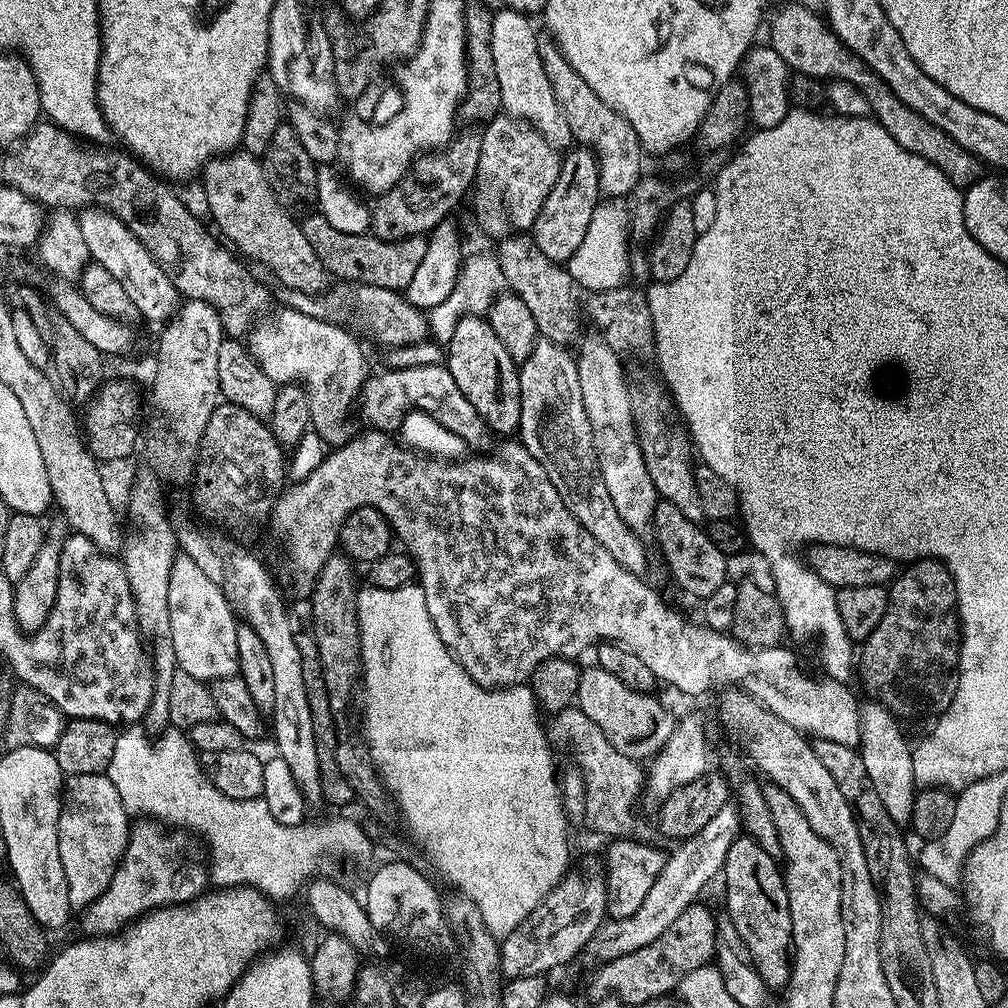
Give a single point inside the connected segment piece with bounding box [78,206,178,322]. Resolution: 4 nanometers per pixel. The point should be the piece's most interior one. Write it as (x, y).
(109, 242)

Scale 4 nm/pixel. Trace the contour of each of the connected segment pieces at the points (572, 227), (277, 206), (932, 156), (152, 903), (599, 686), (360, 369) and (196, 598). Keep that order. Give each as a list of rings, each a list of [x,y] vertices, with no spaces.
[[[573,146],[563,153],[558,182],[554,182],[550,194],[546,194],[546,202],[542,202],[542,210],[538,210],[538,218],[533,222],[530,235],[532,241],[546,254],[546,258],[557,262],[567,262],[574,250],[582,243],[586,235],[594,208],[602,199],[598,182],[598,162],[591,148]]]
[[[243,150],[215,156],[202,169],[202,183],[211,222],[228,235],[227,243],[241,257],[265,264],[281,280],[284,288],[313,294],[323,293],[327,289],[324,288],[330,283],[327,270],[318,254],[314,254],[314,246],[306,242],[303,227],[292,217],[295,215],[281,204],[274,190],[270,190],[263,163],[257,157]]]
[[[797,2],[784,4],[773,14],[769,24],[767,21],[766,32],[767,28],[767,43],[778,54],[778,58],[788,64],[793,73],[810,75],[823,82],[845,80],[865,96],[869,113],[884,127],[886,134],[890,134],[890,138],[898,142],[898,146],[916,152],[934,166],[938,166],[938,170],[942,170],[942,174],[946,174],[946,178],[950,178],[950,182],[954,182],[961,190],[967,190],[975,180],[980,179],[982,162],[979,158],[960,146],[954,138],[950,138],[946,130],[940,130],[938,126],[926,122],[926,118],[922,118],[914,110],[910,110],[910,106],[903,104],[890,90],[890,86],[886,86],[886,82],[882,82],[882,78],[874,74],[874,70],[870,70],[870,66],[866,66],[866,62],[858,58],[858,54],[851,52],[832,33],[825,17],[819,11],[812,11]]]
[[[140,818],[131,825],[128,845],[116,872],[110,878],[110,886],[88,908],[79,913],[80,928],[85,937],[111,936],[123,932],[133,920],[139,920],[147,912],[156,908],[166,908],[169,904],[186,904],[198,896],[203,896],[210,884],[210,864],[202,851],[202,844],[187,830],[169,830],[165,825],[151,819]]]
[[[598,666],[584,668],[580,674],[578,690],[575,703],[606,734],[606,739],[610,741],[610,746],[618,750],[621,754],[626,754],[626,758],[637,762],[648,762],[652,760],[656,753],[660,752],[670,734],[674,732],[677,717],[672,717],[658,701],[656,696],[647,692],[632,690],[626,686],[626,682],[618,682],[614,674],[602,670]]]
[[[281,307],[279,311],[251,325],[246,336],[250,351],[276,385],[303,384],[310,398],[311,427],[325,445],[339,446],[349,439],[344,423],[357,407],[370,375],[364,352],[340,324],[310,318],[292,308]]]
[[[183,554],[177,555],[172,565],[168,587],[170,602],[170,634],[179,671],[205,682],[237,675],[238,616],[228,604],[222,590],[202,574],[197,563]]]

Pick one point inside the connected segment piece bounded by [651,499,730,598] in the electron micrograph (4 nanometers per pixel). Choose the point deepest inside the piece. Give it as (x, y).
(699, 567)

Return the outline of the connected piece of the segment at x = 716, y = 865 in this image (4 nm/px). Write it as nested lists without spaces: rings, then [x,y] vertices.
[[[729,802],[690,838],[679,841],[676,848],[665,859],[663,870],[656,875],[654,886],[650,888],[646,898],[635,914],[621,920],[609,919],[592,935],[586,949],[587,955],[592,955],[596,962],[607,962],[614,958],[622,958],[622,954],[633,953],[644,949],[654,942],[686,910],[699,898],[700,892],[712,879],[719,877],[724,871],[726,854],[730,846],[741,835],[740,809],[735,803]]]

